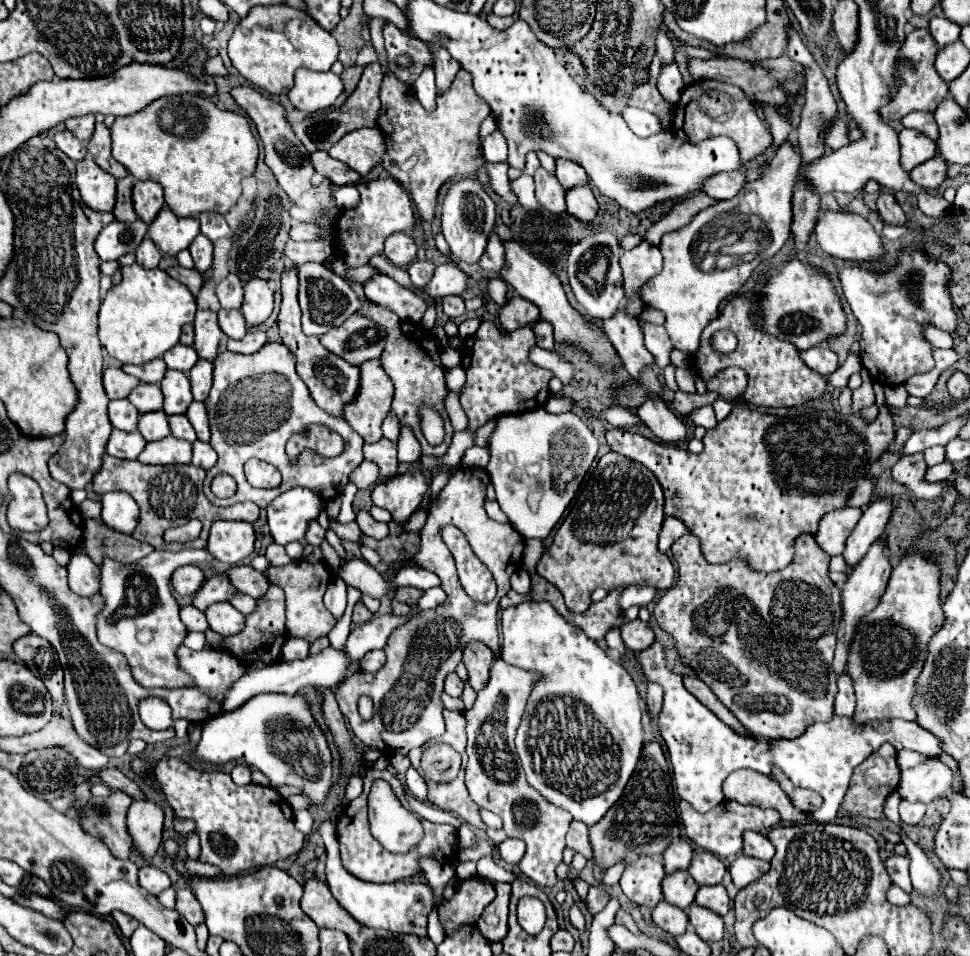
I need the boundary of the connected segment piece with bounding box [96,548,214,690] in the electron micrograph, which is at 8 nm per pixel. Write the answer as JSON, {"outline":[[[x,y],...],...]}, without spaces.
{"outline":[[[184,548],[180,552],[154,550],[150,556],[142,558],[136,564],[122,564],[108,556],[102,560],[100,596],[104,598],[104,606],[96,614],[98,640],[104,646],[126,656],[132,676],[142,688],[196,688],[192,676],[188,676],[178,666],[176,648],[182,646],[188,630],[178,616],[180,608],[170,592],[170,576],[178,566],[206,562],[214,562],[214,556],[206,552],[206,548]]]}

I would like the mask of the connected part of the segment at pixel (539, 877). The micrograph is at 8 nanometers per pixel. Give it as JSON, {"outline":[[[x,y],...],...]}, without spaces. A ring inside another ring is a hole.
{"outline":[[[502,660],[494,662],[486,688],[478,692],[474,706],[464,712],[468,734],[466,786],[470,798],[480,808],[486,808],[502,818],[504,832],[510,838],[520,838],[526,842],[526,854],[518,862],[518,868],[536,886],[546,888],[556,886],[558,882],[554,870],[562,862],[562,850],[566,846],[564,836],[568,832],[572,816],[566,810],[542,800],[542,796],[538,796],[538,792],[530,788],[514,748],[514,736],[534,680],[538,680],[534,672],[514,668],[510,664],[504,664]]]}

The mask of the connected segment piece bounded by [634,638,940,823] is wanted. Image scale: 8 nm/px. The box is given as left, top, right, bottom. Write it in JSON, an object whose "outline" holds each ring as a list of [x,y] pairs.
{"outline":[[[658,638],[646,650],[636,652],[634,662],[640,664],[648,682],[656,682],[664,688],[658,730],[668,746],[676,790],[696,812],[708,812],[722,802],[722,782],[730,772],[750,768],[774,778],[772,768],[780,768],[794,782],[794,786],[816,790],[824,798],[822,806],[811,814],[815,822],[834,822],[854,768],[884,742],[894,744],[898,752],[916,750],[928,756],[940,754],[938,738],[908,720],[872,720],[860,726],[854,724],[854,718],[834,716],[830,722],[816,722],[808,726],[808,730],[794,740],[760,740],[756,736],[740,736],[684,688],[682,676],[668,668],[666,652]]]}

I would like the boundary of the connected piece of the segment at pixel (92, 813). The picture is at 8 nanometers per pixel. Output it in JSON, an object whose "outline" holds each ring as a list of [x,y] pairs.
{"outline":[[[120,790],[106,798],[92,798],[76,816],[82,828],[100,838],[116,858],[128,858],[132,852],[130,836],[126,832],[126,810],[132,798]]]}

